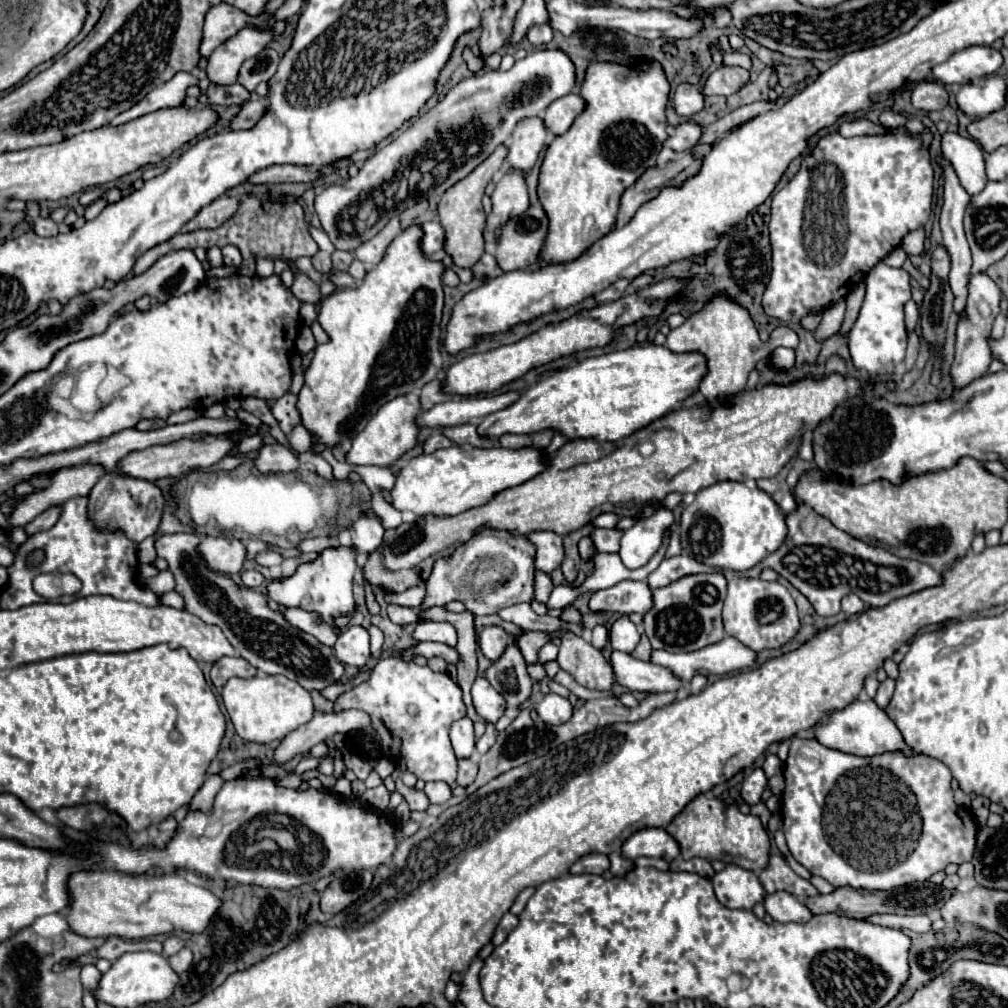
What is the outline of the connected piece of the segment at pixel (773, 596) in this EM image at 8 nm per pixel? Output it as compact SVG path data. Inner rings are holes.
M731 578L727 582L727 598L723 606L723 624L727 636L737 638L751 650L779 648L789 642L799 630L799 616L795 600L779 582L765 582L761 578Z

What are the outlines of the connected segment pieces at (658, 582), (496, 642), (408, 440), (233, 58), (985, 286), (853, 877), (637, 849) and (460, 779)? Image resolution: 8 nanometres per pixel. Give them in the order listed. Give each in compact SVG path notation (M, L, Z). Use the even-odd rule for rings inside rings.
M681 554L681 556L675 556L675 558L665 558L665 560L659 564L659 568L647 578L647 582L649 582L651 588L661 588L661 586L667 586L667 584L683 578L683 576L701 574L701 572L707 572L707 574L711 574L711 572L721 572L721 574L725 574L725 570L709 568L709 566L705 566L705 564L697 562L697 560Z
M485 626L483 632L479 634L479 646L491 662L495 662L505 652L507 644L509 636L501 626Z
M413 392L405 396L397 396L389 400L389 404L383 404L373 416L373 420L369 420L365 430L355 438L347 454L347 462L361 466L385 466L385 468L395 464L407 450L411 450L417 444L419 426L415 424L415 416L419 414L419 410L421 410L419 398Z
M241 28L235 36L225 40L225 44L219 44L213 50L213 54L209 58L209 66L207 66L207 74L209 74L211 82L225 84L225 86L237 82L241 64L247 58L257 56L257 52L261 52L271 40L273 38L267 32Z
M979 272L969 280L967 306L965 306L965 310L959 316L959 322L957 322L955 356L953 356L953 364L951 364L951 380L953 380L955 390L965 388L973 380L987 374L987 368L993 360L993 354L991 354L991 348L989 348L989 336L991 336L993 320L999 314L999 302L1001 302L1001 290L987 274Z
M793 736L791 746L789 746L789 756L785 760L783 776L785 776L785 790L781 796L781 816L783 816L783 834L787 840L787 846L793 854L793 858L801 866L805 866L813 876L821 876L821 878L829 880L837 888L851 886L851 888L865 888L865 890L893 890L897 886L905 886L911 882L929 880L929 876L933 876L939 870L945 870L945 866L951 862L963 864L973 858L977 826L973 822L971 812L965 808L959 808L955 804L953 790L951 790L951 772L937 758L931 758L925 754L905 756L903 752L885 752L885 754L877 754L877 756L853 756L853 754L825 748L815 738L805 740L805 738Z
M643 828L641 832L629 836L629 840L623 844L621 854L631 860L639 856L649 856L671 862L681 854L681 848L665 828Z
M469 758L459 760L459 776L457 776L457 784L459 786L469 786L473 780L477 778L477 764Z

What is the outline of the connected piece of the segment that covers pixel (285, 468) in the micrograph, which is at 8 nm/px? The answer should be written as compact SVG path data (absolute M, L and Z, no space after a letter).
M281 444L263 446L257 460L255 460L255 466L263 474L267 474L267 472L293 472L299 466L299 458L287 446L281 446Z

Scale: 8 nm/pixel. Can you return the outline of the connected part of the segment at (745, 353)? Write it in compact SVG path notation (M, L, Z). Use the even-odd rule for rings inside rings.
M717 294L711 298L699 312L689 316L681 326L673 328L667 334L665 346L673 352L695 352L699 350L709 360L709 374L703 378L699 392L711 402L717 396L729 396L745 390L749 372L757 366L759 360L769 356L779 346L795 348L799 344L797 332L791 328L775 328L767 342L759 340L757 328L753 318L749 316L747 308L741 308L729 294Z

